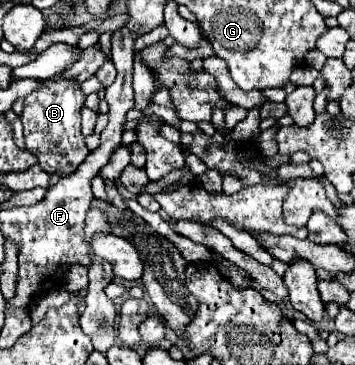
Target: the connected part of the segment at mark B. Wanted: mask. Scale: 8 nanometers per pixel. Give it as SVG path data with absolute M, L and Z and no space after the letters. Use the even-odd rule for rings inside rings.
M59 75L53 79L47 79L47 83L29 93L25 97L25 109L21 113L21 123L25 131L25 145L27 151L31 151L37 157L37 163L47 173L61 173L69 175L77 169L79 163L85 161L89 155L89 149L85 147L85 137L81 135L81 107L85 103L85 97L77 83L73 81L61 81Z

